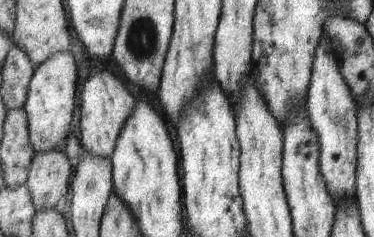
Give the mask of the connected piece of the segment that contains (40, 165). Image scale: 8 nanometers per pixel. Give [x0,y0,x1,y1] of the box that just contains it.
[26,150,73,211]

